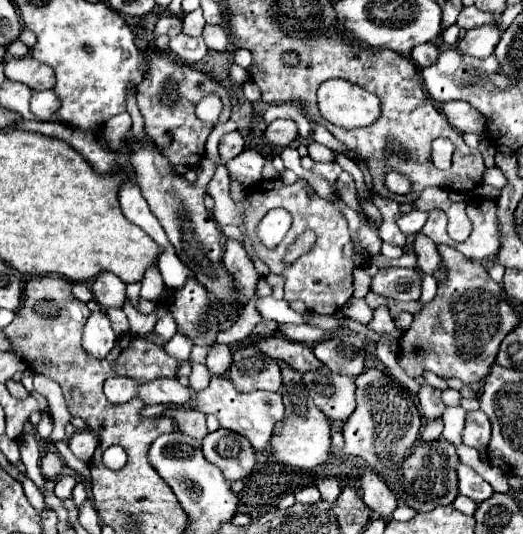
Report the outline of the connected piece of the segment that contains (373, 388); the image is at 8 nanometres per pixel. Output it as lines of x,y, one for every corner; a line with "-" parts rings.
368,369
356,377
356,411
344,423
344,451
346,455
362,457
374,471
382,473
386,485
398,493
398,503
402,503
402,483
400,465
406,459
410,447
418,439
420,415
410,399
410,393
396,385
386,373
378,369

